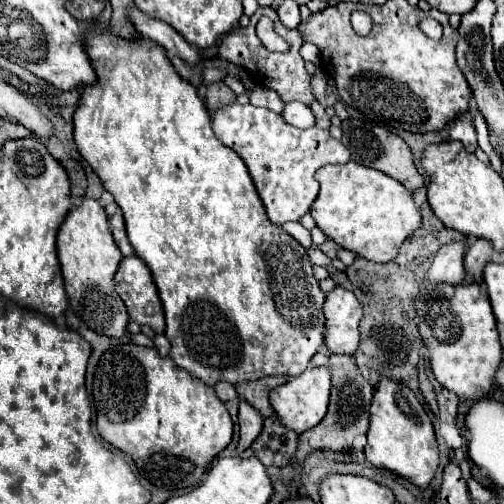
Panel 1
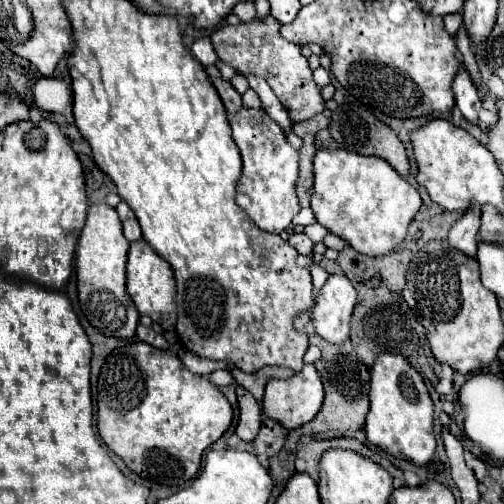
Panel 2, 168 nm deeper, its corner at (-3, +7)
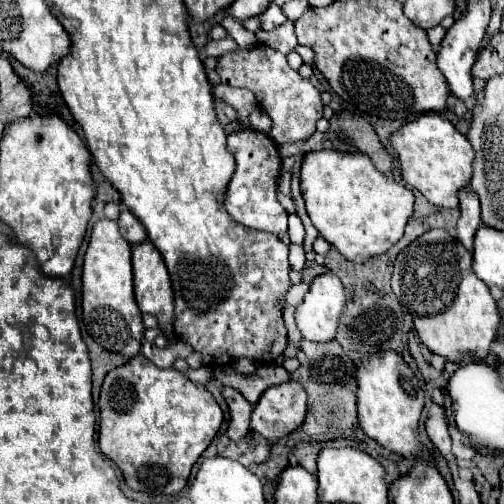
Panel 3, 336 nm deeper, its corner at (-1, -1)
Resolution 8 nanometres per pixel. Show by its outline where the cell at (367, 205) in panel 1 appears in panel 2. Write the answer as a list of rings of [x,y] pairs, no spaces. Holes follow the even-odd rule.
[[[320,150],[314,156],[314,188],[312,188],[312,198],[310,198],[312,210],[316,220],[328,228],[332,234],[340,236],[350,244],[356,252],[362,252],[366,256],[382,256],[390,254],[406,236],[406,228],[420,210],[420,194],[414,186],[410,186],[386,160],[374,158],[374,156],[358,156],[346,150],[338,152],[326,152]]]

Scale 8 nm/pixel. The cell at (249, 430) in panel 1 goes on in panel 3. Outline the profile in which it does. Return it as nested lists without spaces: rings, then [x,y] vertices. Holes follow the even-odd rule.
[[[230,386],[222,388],[222,396],[230,408],[230,422],[228,422],[226,434],[232,440],[240,440],[250,430],[252,406],[248,404],[248,400],[244,400],[244,396],[238,390],[234,390]]]

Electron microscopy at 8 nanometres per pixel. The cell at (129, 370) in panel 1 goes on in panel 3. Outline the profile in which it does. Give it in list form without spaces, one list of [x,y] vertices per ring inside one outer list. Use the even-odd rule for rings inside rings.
[[[142,354],[134,356],[120,368],[114,368],[106,374],[100,392],[100,436],[98,444],[102,454],[106,454],[124,474],[126,484],[132,490],[146,494],[178,494],[190,476],[190,468],[208,448],[216,436],[224,416],[212,394],[192,384],[182,372],[174,368],[158,368],[148,362]]]

